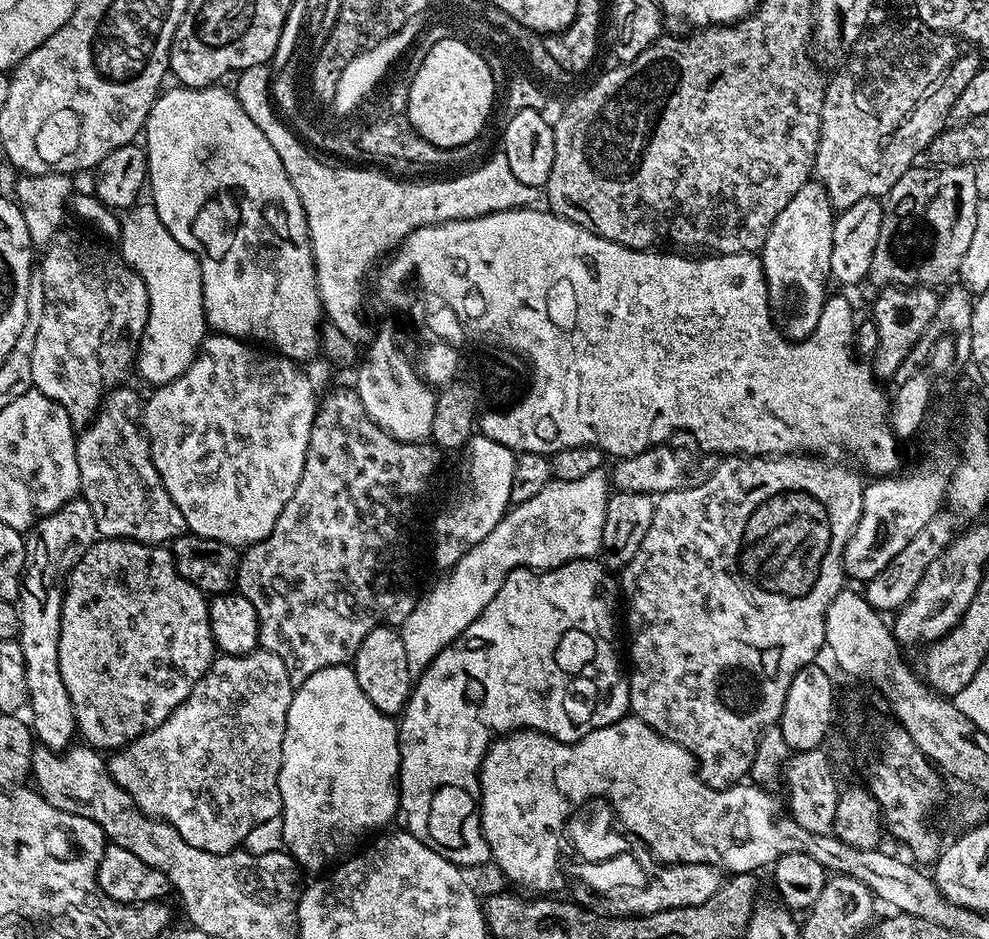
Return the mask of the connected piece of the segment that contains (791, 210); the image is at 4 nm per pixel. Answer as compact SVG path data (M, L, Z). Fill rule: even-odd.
M809 178L802 190L786 202L782 214L774 218L774 226L770 226L770 234L766 234L764 247L758 253L768 283L769 301L779 306L791 292L796 292L796 309L782 324L784 335L791 341L809 339L822 318L824 302L830 295L828 284L832 280L830 250L833 223L834 209L826 190L819 180Z

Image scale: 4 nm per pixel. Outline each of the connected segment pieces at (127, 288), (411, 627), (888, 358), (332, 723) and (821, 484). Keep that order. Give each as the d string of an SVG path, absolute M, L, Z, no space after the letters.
M62 230L43 249L44 261L39 261L42 286L46 290L46 306L42 310L42 323L38 325L38 338L34 338L32 387L46 394L66 414L74 426L87 426L96 416L104 397L113 388L119 388L134 372L136 352L148 321L148 295L142 278L115 251L91 244L80 232Z
M599 470L583 475L574 481L560 481L553 478L552 481L534 498L526 502L509 507L504 517L444 576L428 593L421 595L416 601L416 608L410 610L410 614L398 626L402 646L406 646L406 663L410 665L410 674L413 678L421 676L428 669L430 662L438 658L438 654L450 642L454 642L490 606L490 598L502 586L502 582L516 568L534 568L547 570L557 568L571 560L586 560L596 558L602 552L602 526L606 526L606 506L610 495L610 476L607 471Z
M893 286L877 291L876 301L872 304L871 319L877 326L878 346L874 355L874 372L877 377L895 377L898 366L906 362L906 354L914 350L914 342L922 338L926 326L930 326L930 318L934 318L934 310L938 310L940 296L931 287L917 286L902 288Z
M339 664L318 670L318 674L310 674L310 678L299 684L292 694L282 742L282 766L278 774L282 813L278 825L284 835L283 847L288 855L301 869L327 869L333 862L351 853L367 832L387 829L387 824L398 816L399 774L400 733L397 721L378 710L378 706L362 694L355 667Z
M793 454L790 456L730 456L721 459L717 463L713 472L707 473L703 477L701 484L689 483L682 488L676 488L673 492L663 493L656 500L656 509L654 510L654 522L650 522L650 530L646 530L646 538L642 538L642 546L638 546L638 554L630 558L630 562L619 573L618 584L622 589L622 596L628 599L628 604L636 613L632 616L632 628L636 631L636 637L632 640L632 672L627 673L628 678L628 706L631 715L637 716L646 726L650 726L660 736L665 736L667 740L674 741L678 746L685 748L687 752L696 759L696 767L700 773L700 781L711 788L728 788L731 784L739 784L749 775L751 763L754 762L754 754L758 746L758 738L764 733L770 725L779 721L782 714L782 706L786 706L786 690L790 690L790 682L794 682L794 674L802 670L802 666L813 663L816 656L825 647L824 631L826 630L826 610L830 602L839 592L845 591L846 573L844 571L844 551L846 542L850 538L852 531L858 526L860 515L862 514L862 498L864 497L865 481L860 480L861 473L855 467L847 468L844 464L835 464L832 458L821 458L816 454Z

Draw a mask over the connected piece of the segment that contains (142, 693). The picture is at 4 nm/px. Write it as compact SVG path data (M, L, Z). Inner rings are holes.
M111 538L97 539L96 543L82 554L82 558L72 568L63 583L64 601L62 602L62 618L60 619L60 633L58 634L58 670L62 670L62 682L66 684L66 694L70 694L70 702L74 706L74 718L81 737L85 736L87 743L97 750L119 750L132 740L137 740L142 734L162 726L166 718L170 718L173 710L194 690L198 678L206 674L212 664L218 649L212 639L210 614L208 613L209 597L200 588L186 580L178 572L172 549L159 544L143 544L137 540L113 540Z

